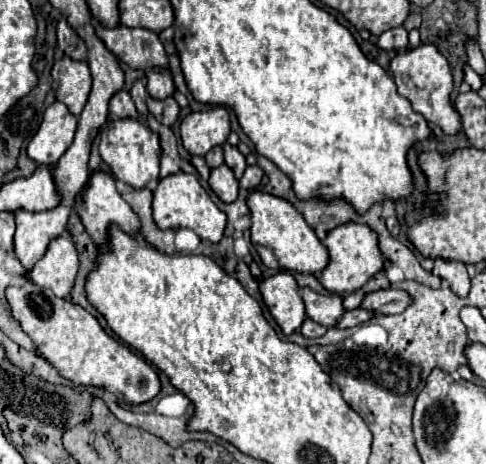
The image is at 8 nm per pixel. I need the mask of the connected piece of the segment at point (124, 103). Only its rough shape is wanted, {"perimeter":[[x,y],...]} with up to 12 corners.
{"perimeter":[[127,90],[109,102],[115,118],[137,118],[137,108]]}

